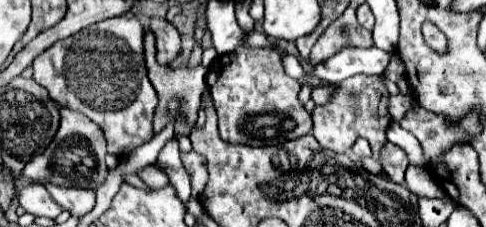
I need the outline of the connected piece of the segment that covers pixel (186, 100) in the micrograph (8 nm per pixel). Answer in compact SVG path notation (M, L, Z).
M147 31L145 33L145 61L147 61L147 71L149 71L149 79L153 81L153 87L157 91L159 97L159 105L155 109L155 117L153 117L153 135L157 135L167 123L169 123L169 113L167 113L167 103L171 97L179 97L181 99L181 115L189 121L189 125L195 125L197 119L197 109L199 109L199 101L201 101L201 93L207 88L206 75L207 69L202 65L196 68L171 68L163 67L155 61L155 37Z

